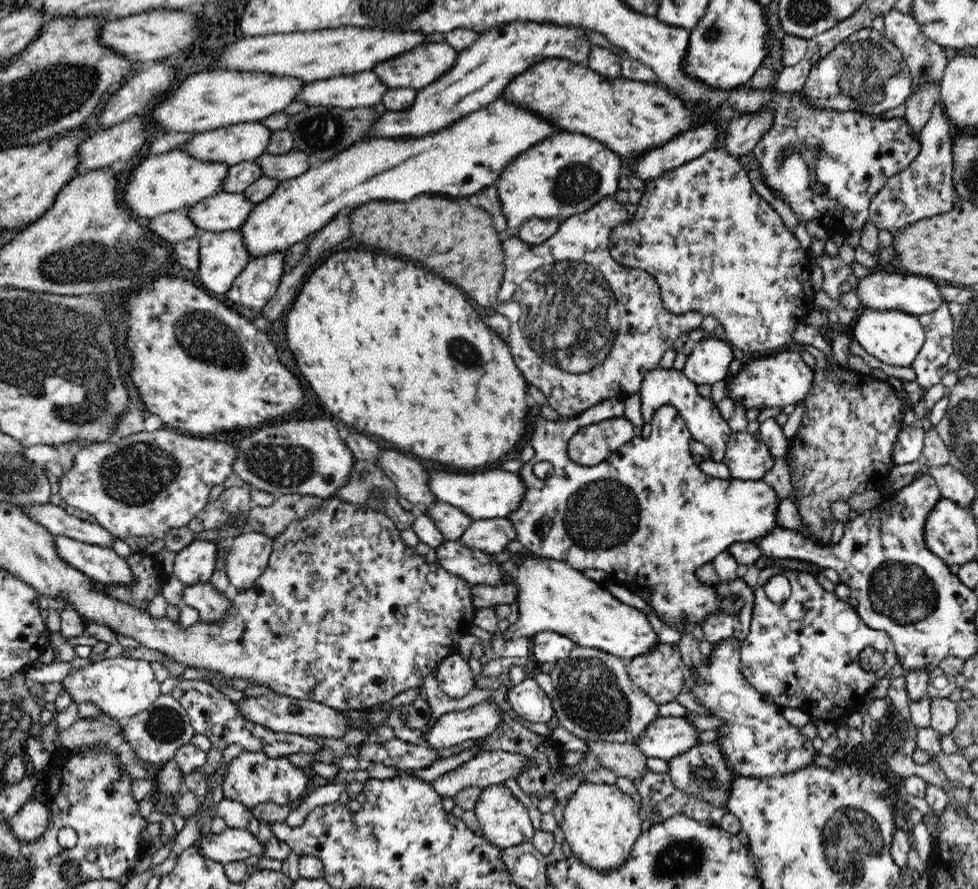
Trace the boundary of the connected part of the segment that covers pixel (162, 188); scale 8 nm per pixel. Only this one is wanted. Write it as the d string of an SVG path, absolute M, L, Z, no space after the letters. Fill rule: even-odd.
M183 147L150 155L131 171L124 188L124 201L130 212L136 212L140 220L152 220L166 212L189 210L198 202L223 191L222 184L228 176L229 167L220 161L200 160Z

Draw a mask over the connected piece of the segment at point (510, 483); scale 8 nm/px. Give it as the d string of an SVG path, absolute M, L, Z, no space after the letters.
M494 470L484 473L473 473L470 472L468 476L466 474L457 474L457 472L438 472L429 471L429 481L428 487L432 489L434 495L436 495L436 500L440 502L446 502L464 511L466 514L470 515L474 520L490 519L490 518L507 518L518 510L518 506L522 504L524 500L524 494L526 494L526 483L520 478L518 473L506 472L506 470Z

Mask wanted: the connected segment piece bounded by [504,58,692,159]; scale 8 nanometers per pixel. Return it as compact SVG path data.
M548 58L532 64L516 76L512 84L508 84L504 98L520 104L520 107L538 112L540 116L550 120L550 123L560 126L562 131L580 133L600 141L621 158L641 157L672 140L676 134L688 132L692 128L692 112L684 108L683 101L678 100L677 95L663 86L627 79L624 76L602 76L586 64L572 64L565 58Z

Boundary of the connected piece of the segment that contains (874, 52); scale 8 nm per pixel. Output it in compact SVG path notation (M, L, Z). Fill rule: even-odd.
M868 27L848 36L848 40L840 42L832 52L811 66L802 95L816 108L877 116L907 102L911 90L912 79L900 49L882 31Z

